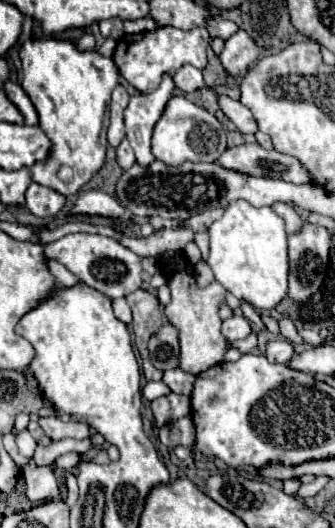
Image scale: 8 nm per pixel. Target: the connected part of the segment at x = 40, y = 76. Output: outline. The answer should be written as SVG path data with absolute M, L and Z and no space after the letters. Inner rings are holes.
M26 38L20 48L20 60L22 60L22 88L30 96L32 104L38 110L40 116L40 128L46 132L46 136L52 140L52 152L46 162L36 162L30 172L32 180L48 186L64 196L72 196L84 186L102 166L104 156L106 156L107 129L110 124L110 92L118 84L120 72L114 64L112 58L102 56L98 50L84 50L80 52L78 44L74 40L58 40L58 38ZM60 168L70 168L72 170L72 180L62 180L60 178Z

